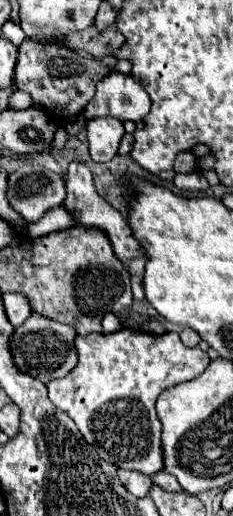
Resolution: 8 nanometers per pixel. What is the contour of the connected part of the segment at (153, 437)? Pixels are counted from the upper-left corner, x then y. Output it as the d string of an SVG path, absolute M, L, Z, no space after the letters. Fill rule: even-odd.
M120 329L112 335L92 333L92 335L78 335L76 337L76 351L78 351L78 365L62 379L48 383L48 397L50 401L62 409L80 429L84 439L98 449L100 457L114 457L114 465L118 469L140 471L144 475L154 475L162 471L162 457L160 457L160 421L156 417L154 403L158 395L174 387L178 383L190 381L204 373L210 363L208 353L186 347L178 333L162 333L152 335L136 329Z

